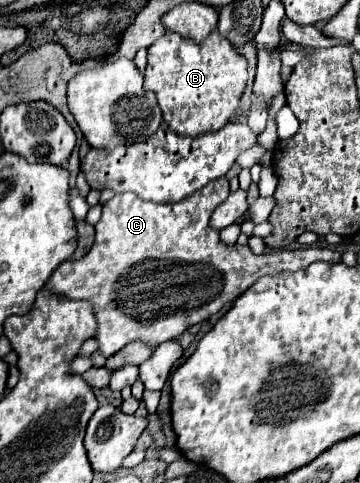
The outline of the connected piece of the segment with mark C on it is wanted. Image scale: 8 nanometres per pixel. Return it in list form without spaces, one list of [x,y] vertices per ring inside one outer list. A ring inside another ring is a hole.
[[[217,178],[217,180],[209,182],[203,190],[193,192],[193,196],[187,196],[187,198],[181,200],[181,202],[169,202],[169,204],[147,202],[147,200],[141,200],[139,196],[131,196],[131,192],[115,194],[113,200],[109,200],[109,202],[103,206],[103,216],[101,216],[101,220],[95,224],[97,234],[95,234],[95,244],[93,244],[93,248],[91,248],[81,260],[65,260],[65,262],[53,272],[53,276],[51,276],[51,280],[47,282],[45,288],[53,288],[55,292],[59,292],[61,296],[71,298],[71,300],[89,300],[89,302],[93,302],[93,306],[95,306],[95,316],[97,316],[97,324],[99,324],[97,334],[95,334],[95,340],[99,342],[99,350],[103,352],[103,356],[109,358],[109,356],[117,354],[125,344],[129,344],[129,342],[133,342],[133,340],[145,340],[145,342],[149,342],[149,344],[161,344],[161,342],[167,342],[167,340],[177,338],[177,336],[183,334],[189,326],[205,322],[211,314],[217,314],[225,304],[231,304],[231,302],[233,302],[235,298],[239,298],[247,288],[251,288],[251,284],[257,282],[261,276],[277,276],[277,274],[281,274],[281,272],[297,272],[297,270],[303,270],[303,268],[307,268],[309,264],[313,264],[313,262],[317,262],[317,260],[325,260],[325,262],[339,262],[339,260],[341,260],[341,254],[339,254],[339,252],[335,252],[335,250],[331,250],[331,248],[319,248],[319,246],[315,246],[315,248],[303,248],[303,250],[279,250],[279,252],[261,254],[261,256],[255,256],[249,246],[239,246],[239,244],[235,244],[235,246],[225,246],[225,244],[219,240],[219,232],[209,226],[209,218],[211,218],[213,210],[217,208],[217,204],[221,204],[227,196],[229,196],[229,180],[227,180],[227,178]],[[125,284],[127,284],[127,288],[131,290],[131,292],[129,292],[131,298],[127,298],[127,296],[121,294],[121,290],[125,288]]]

